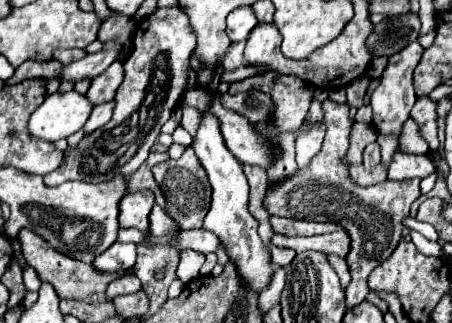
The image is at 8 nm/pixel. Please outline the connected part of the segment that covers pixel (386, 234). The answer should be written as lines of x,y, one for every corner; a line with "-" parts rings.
329,97
323,101
327,131
321,151
311,159
307,171
297,171
295,177
271,187
267,191
265,209
269,215
291,217
291,219
307,219
307,221
333,221
341,223
351,235
351,251
347,255
347,265
351,271
351,283
345,289
347,307
355,307
367,299
371,293
367,285
369,273
383,263
397,247
401,233
405,229
403,219
409,217
411,203
421,195
419,179
409,181
391,181
385,179
371,187
359,187
351,181
347,169
339,159
343,159
349,147
349,107
345,103
335,103

